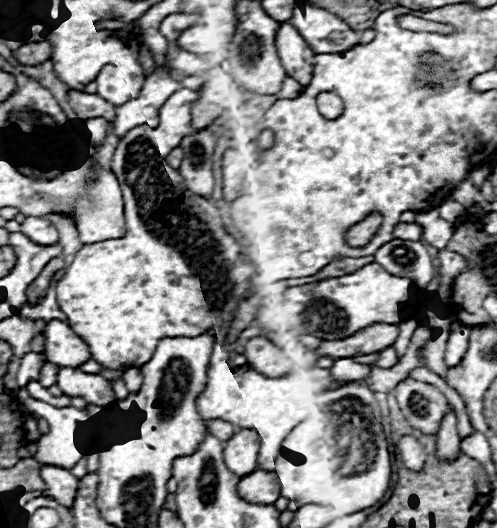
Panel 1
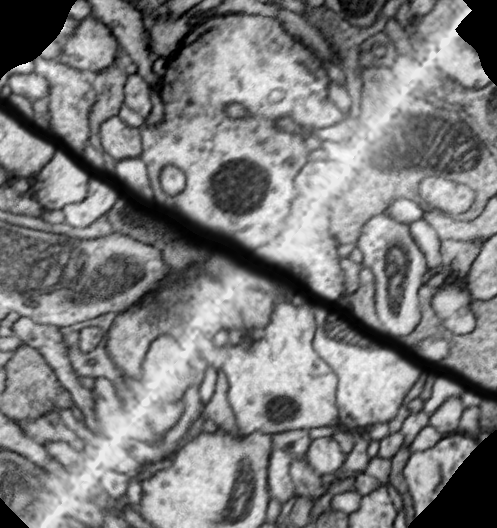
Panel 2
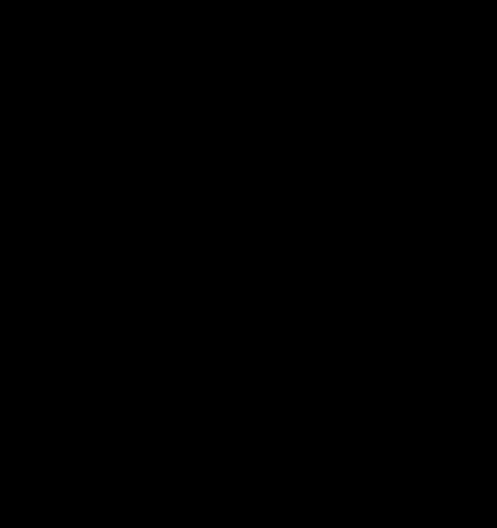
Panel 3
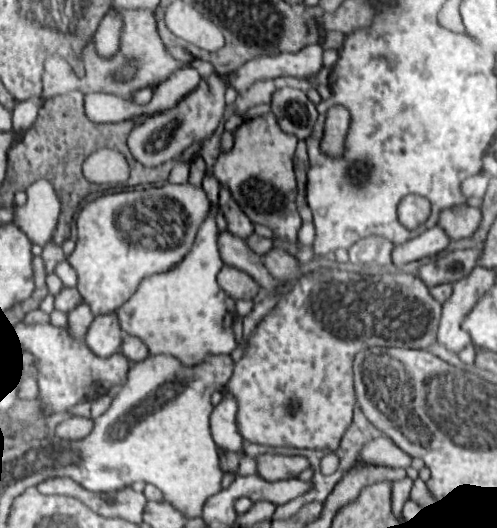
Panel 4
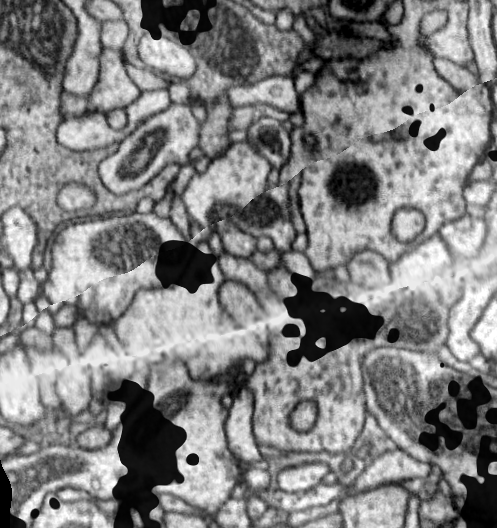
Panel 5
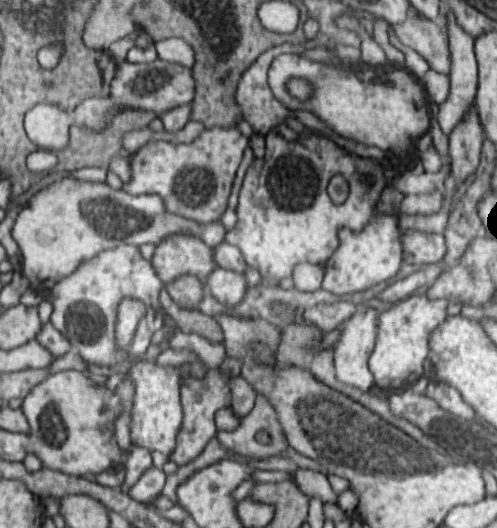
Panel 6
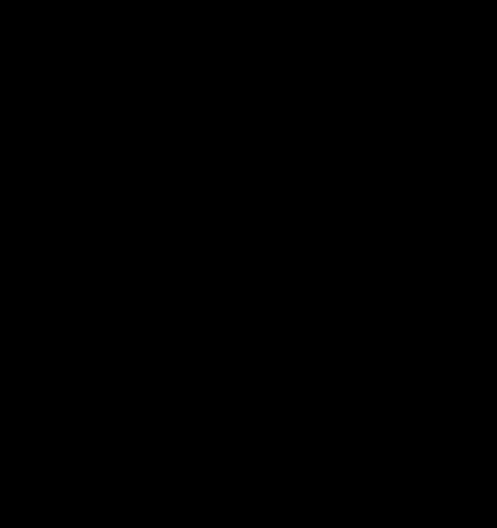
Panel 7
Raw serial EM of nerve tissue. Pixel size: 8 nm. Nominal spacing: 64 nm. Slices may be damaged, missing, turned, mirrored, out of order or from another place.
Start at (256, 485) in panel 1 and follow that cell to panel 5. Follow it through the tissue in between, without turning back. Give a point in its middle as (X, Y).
(83, 332)

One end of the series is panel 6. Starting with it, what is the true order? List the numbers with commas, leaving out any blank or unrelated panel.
6, 2, 5, 4, 1

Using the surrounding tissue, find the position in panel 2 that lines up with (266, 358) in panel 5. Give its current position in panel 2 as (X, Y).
(205, 352)

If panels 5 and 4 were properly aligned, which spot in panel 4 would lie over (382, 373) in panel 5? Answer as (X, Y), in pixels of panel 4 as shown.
(368, 368)

